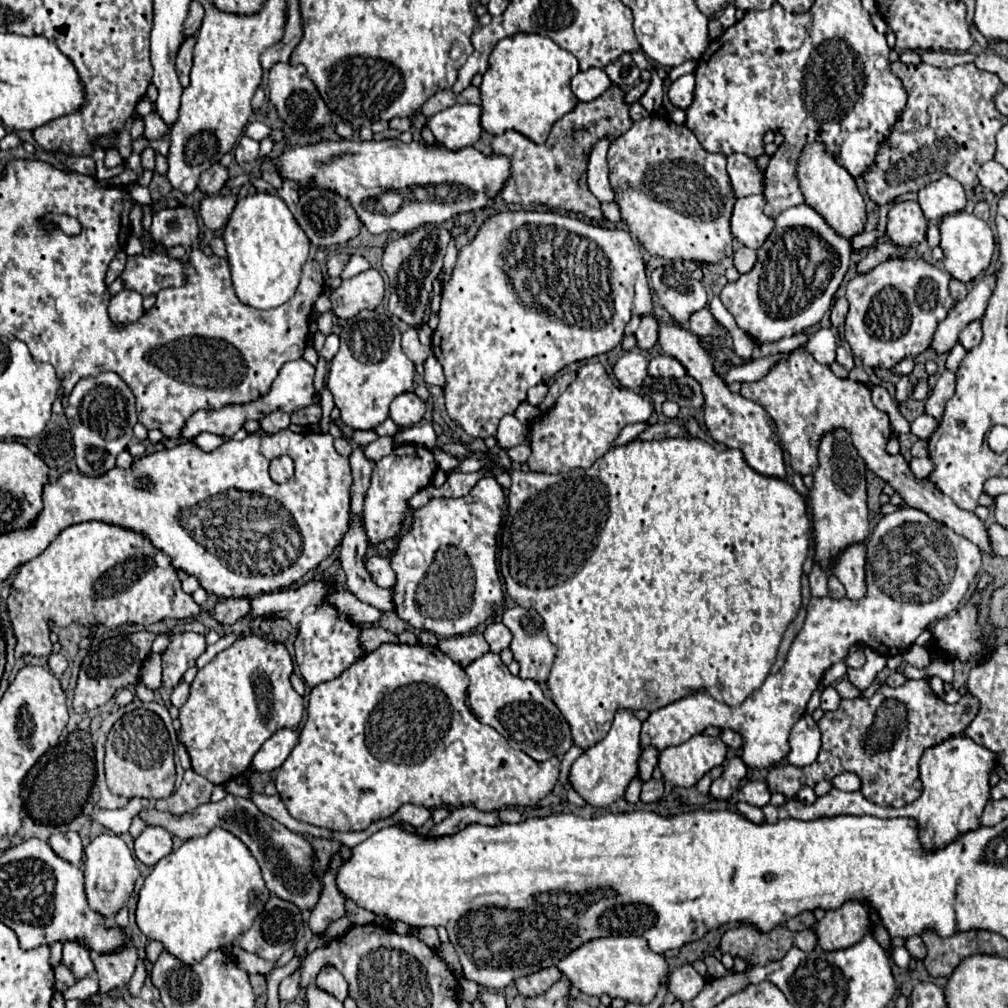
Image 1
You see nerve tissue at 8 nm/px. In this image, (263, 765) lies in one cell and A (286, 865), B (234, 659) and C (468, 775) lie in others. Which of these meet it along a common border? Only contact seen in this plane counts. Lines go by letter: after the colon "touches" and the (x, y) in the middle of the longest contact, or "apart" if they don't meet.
A: apart
B: touches (268, 739)
C: touches (289, 753)

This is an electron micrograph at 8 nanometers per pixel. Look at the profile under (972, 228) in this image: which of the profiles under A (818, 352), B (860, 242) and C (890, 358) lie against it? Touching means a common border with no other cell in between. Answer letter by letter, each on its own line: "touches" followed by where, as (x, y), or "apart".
A: apart
B: apart
C: touches (945, 270)

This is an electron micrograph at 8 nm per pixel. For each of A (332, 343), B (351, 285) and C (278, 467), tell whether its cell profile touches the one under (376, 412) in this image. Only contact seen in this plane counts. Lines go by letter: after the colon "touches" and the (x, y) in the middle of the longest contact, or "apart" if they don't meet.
A: touches (338, 348)
B: touches (358, 313)
C: apart

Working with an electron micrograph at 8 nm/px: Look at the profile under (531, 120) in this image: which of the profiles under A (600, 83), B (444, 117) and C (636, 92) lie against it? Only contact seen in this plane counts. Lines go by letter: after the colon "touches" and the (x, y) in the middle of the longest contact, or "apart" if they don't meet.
A: touches (571, 87)
B: touches (479, 118)
C: apart

